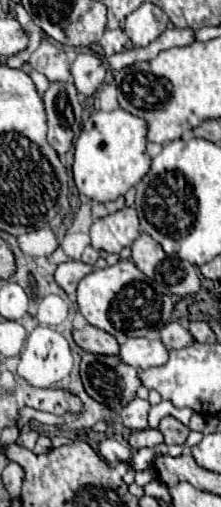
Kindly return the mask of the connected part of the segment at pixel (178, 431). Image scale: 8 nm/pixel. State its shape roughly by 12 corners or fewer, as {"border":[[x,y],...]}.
{"border":[[174,417],[160,421],[160,433],[166,445],[182,445],[188,427]]}

